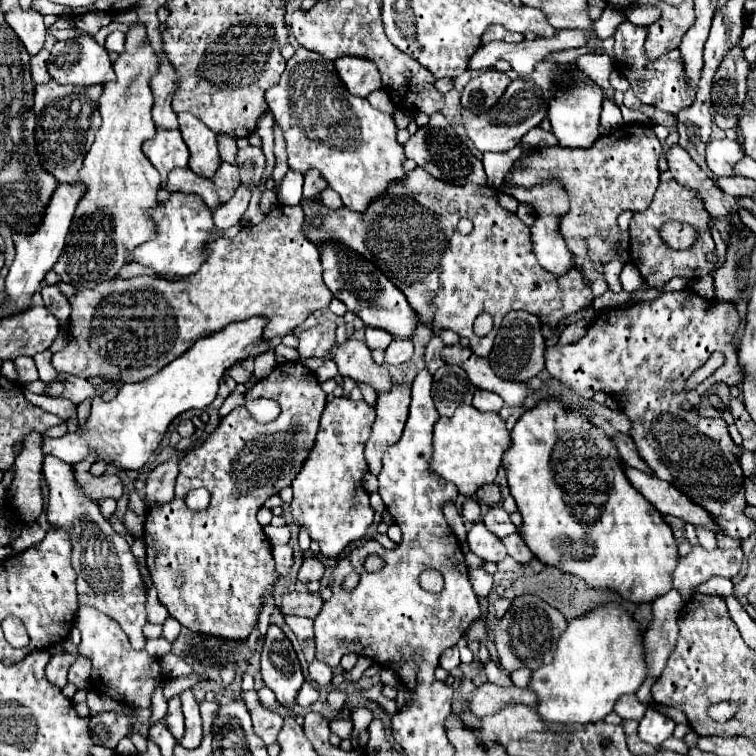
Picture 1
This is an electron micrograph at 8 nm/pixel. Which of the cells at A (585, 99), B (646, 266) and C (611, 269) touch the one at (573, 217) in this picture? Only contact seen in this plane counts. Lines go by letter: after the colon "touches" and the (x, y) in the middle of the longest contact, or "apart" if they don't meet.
A: touches (580, 148)
B: touches (652, 196)
C: touches (614, 259)

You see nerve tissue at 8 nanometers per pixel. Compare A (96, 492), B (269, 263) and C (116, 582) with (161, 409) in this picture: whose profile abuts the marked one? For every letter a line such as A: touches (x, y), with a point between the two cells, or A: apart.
A: touches (85, 459)
B: touches (205, 337)
C: touches (59, 459)

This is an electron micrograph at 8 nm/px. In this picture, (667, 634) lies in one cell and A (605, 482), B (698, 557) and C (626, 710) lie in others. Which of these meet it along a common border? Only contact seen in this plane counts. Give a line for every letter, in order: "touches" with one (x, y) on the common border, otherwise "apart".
A: touches (661, 595)
B: touches (680, 594)
C: touches (641, 701)

